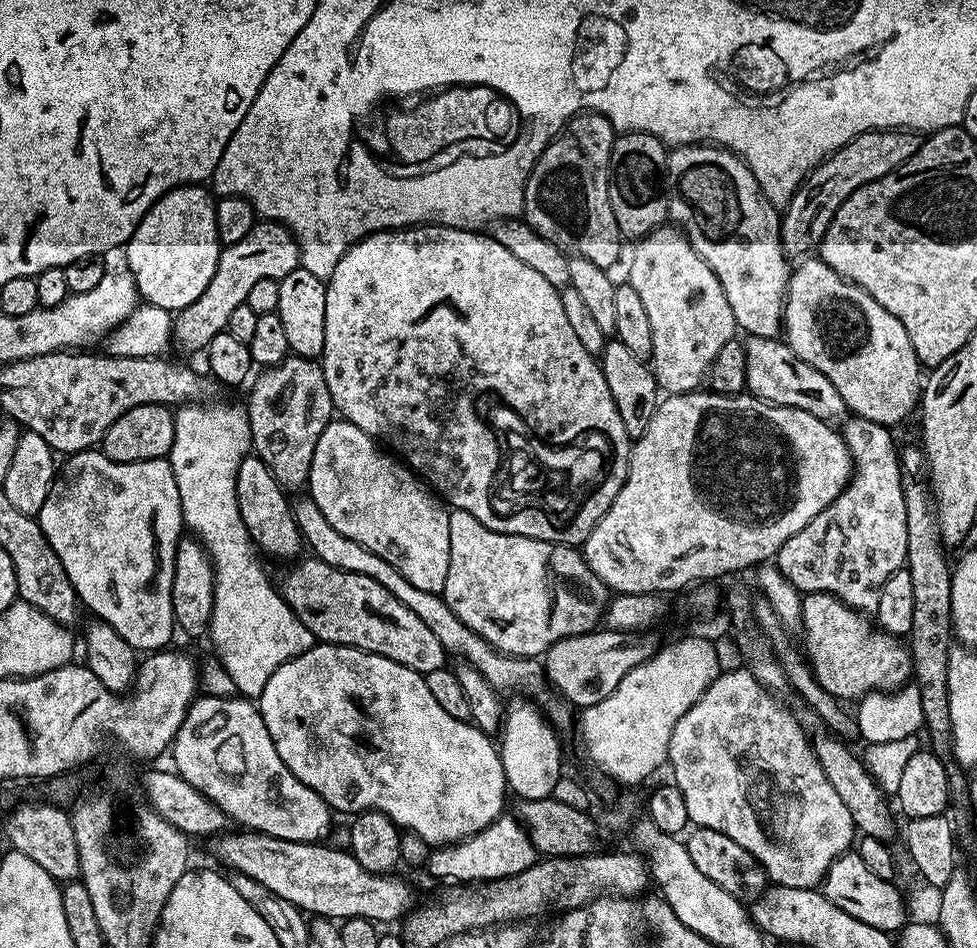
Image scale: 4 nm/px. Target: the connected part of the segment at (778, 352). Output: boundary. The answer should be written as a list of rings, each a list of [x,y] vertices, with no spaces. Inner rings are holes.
[[[748,336],[743,345],[746,354],[746,388],[751,395],[767,404],[806,410],[819,420],[836,422],[836,419],[839,421],[845,415],[844,399],[842,394],[838,394],[834,382],[830,382],[830,378],[826,378],[822,370],[814,370],[810,362],[798,358],[798,354],[794,354],[792,347],[783,339],[774,336]]]

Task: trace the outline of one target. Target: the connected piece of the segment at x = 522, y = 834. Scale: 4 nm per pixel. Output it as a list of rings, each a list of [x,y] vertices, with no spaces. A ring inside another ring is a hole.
[[[501,814],[497,820],[490,822],[490,826],[486,826],[486,830],[478,830],[478,834],[460,840],[457,844],[442,844],[433,847],[426,865],[426,872],[429,872],[436,880],[452,880],[448,882],[457,882],[464,886],[475,886],[490,880],[507,880],[514,874],[522,874],[522,870],[526,870],[531,864],[537,863],[538,853],[532,845],[527,829],[520,820],[515,815],[508,815]]]

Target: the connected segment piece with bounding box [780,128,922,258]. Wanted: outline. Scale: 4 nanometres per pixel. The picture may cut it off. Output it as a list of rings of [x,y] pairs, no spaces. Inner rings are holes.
[[[877,128],[874,132],[858,134],[846,146],[824,157],[798,187],[788,200],[780,218],[780,244],[788,258],[804,258],[811,250],[819,249],[822,238],[842,202],[862,186],[890,174],[902,162],[910,159],[922,143],[919,132]]]

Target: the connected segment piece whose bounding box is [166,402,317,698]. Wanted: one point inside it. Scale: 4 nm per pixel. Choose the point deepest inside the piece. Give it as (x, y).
(253, 631)

